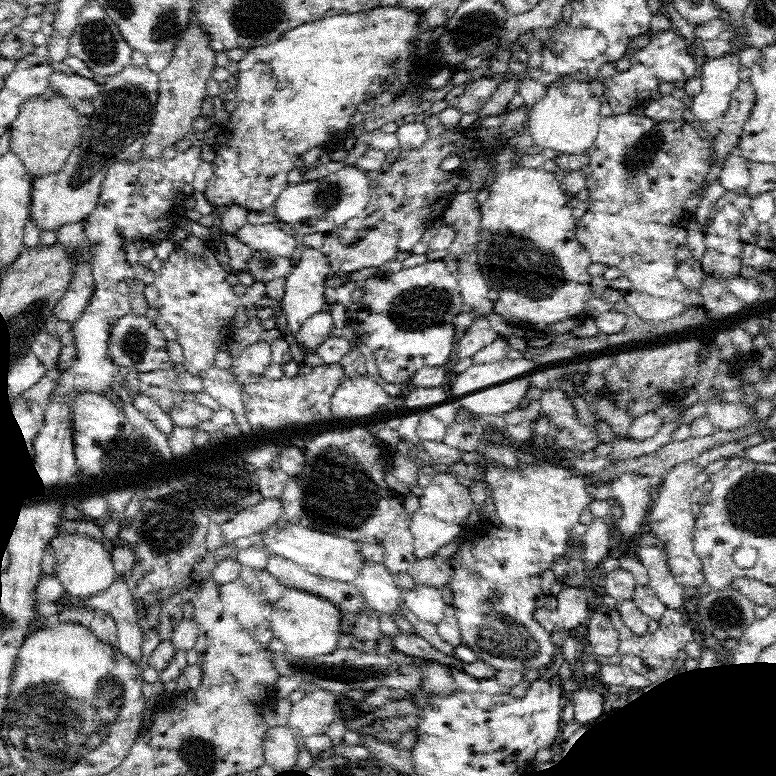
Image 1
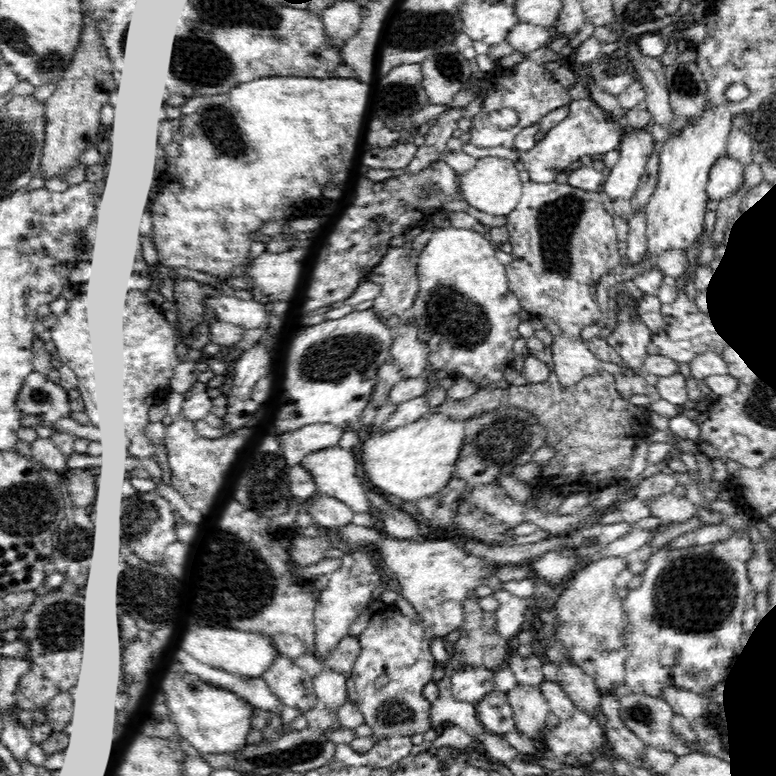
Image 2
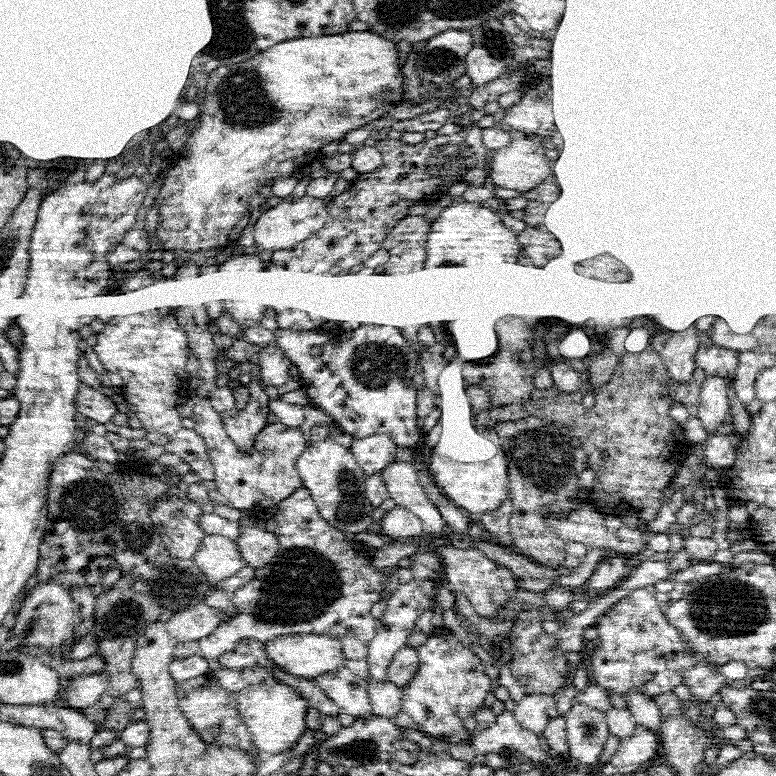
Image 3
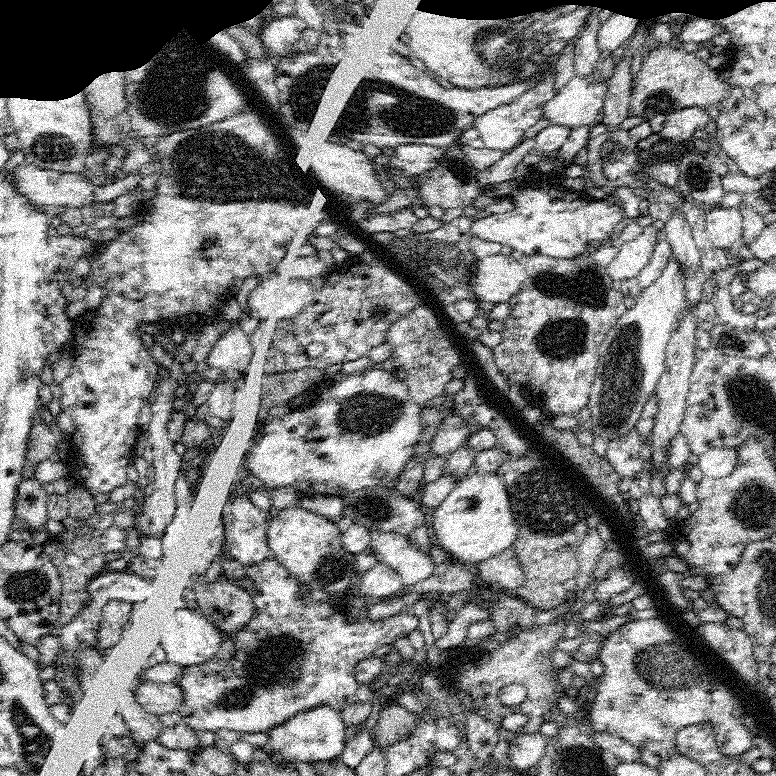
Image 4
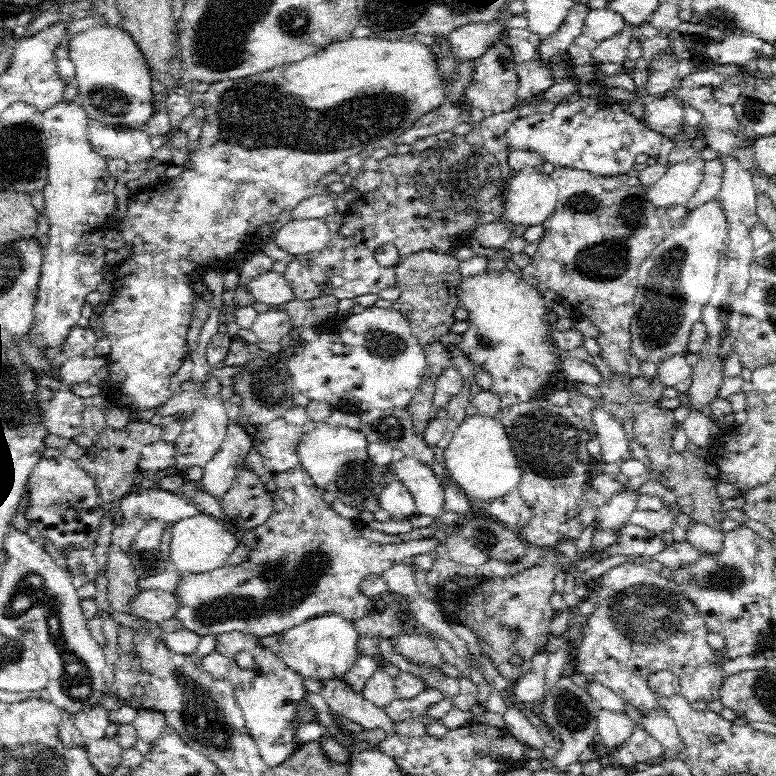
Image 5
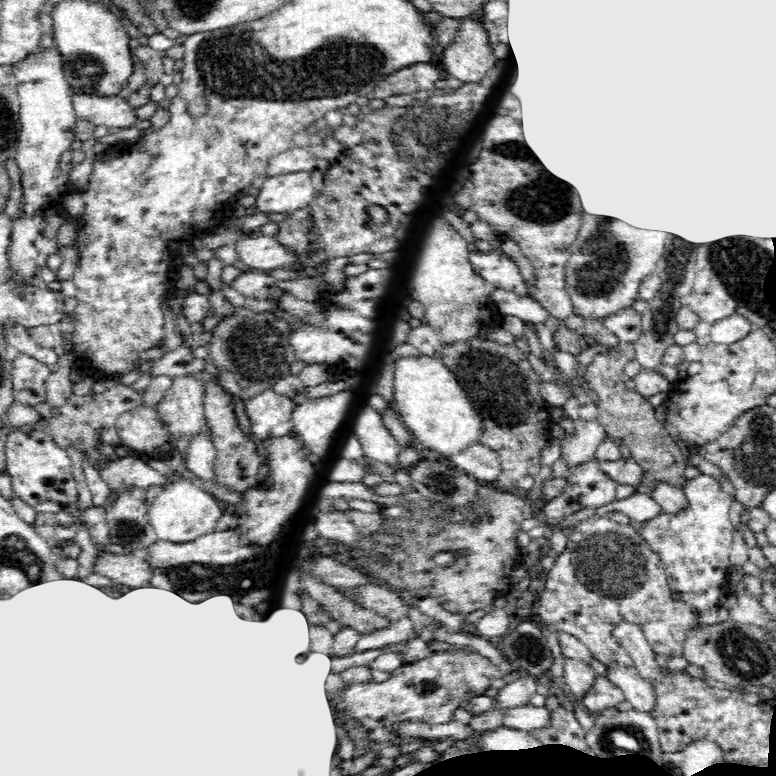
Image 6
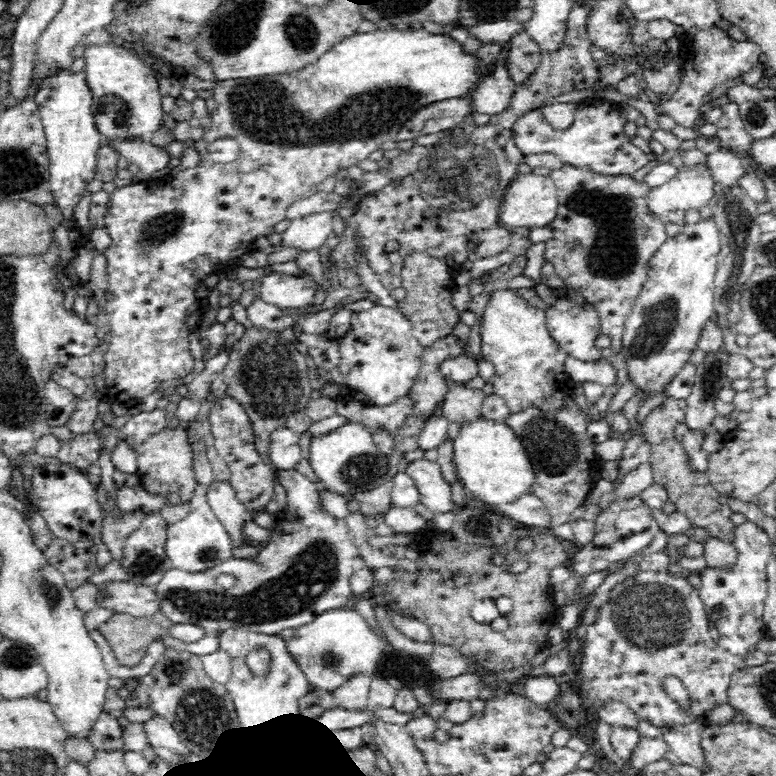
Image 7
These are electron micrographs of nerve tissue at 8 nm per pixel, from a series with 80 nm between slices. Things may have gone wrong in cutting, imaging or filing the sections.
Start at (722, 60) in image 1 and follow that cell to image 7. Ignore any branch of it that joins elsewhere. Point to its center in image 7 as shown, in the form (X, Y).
(693, 188)

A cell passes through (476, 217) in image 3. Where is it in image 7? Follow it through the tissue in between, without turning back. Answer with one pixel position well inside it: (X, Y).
(529, 367)

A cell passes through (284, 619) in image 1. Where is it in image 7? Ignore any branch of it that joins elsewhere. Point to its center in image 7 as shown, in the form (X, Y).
(268, 708)

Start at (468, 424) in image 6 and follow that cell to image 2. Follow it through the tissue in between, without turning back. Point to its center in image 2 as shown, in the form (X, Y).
(414, 461)

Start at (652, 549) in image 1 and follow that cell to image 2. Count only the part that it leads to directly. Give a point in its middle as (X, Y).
(581, 689)

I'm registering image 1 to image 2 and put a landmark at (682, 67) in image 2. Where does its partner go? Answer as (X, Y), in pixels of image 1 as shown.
(768, 3)

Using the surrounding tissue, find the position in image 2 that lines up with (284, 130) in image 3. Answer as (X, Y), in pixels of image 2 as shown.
(279, 173)

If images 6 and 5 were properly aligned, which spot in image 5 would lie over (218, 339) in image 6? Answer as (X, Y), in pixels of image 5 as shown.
(236, 371)

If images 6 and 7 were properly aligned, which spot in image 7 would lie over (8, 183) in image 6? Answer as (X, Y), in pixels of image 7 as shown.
(40, 219)

